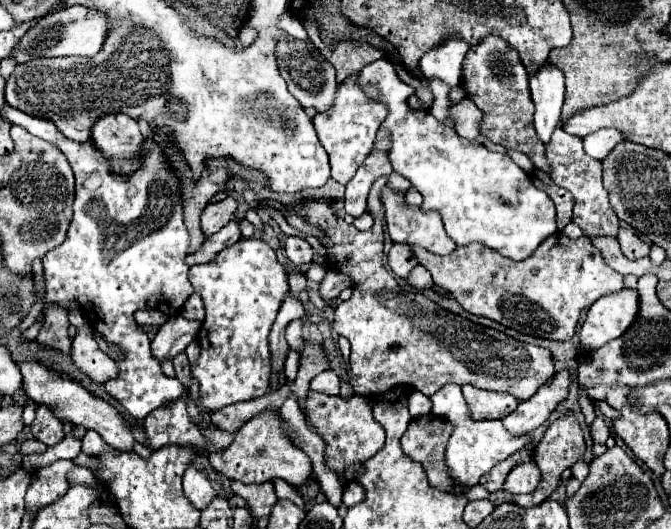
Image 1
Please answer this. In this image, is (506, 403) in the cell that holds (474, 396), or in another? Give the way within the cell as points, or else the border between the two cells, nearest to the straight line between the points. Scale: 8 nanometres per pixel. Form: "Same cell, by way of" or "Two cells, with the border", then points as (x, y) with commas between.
Same cell, by way of (490, 402)

